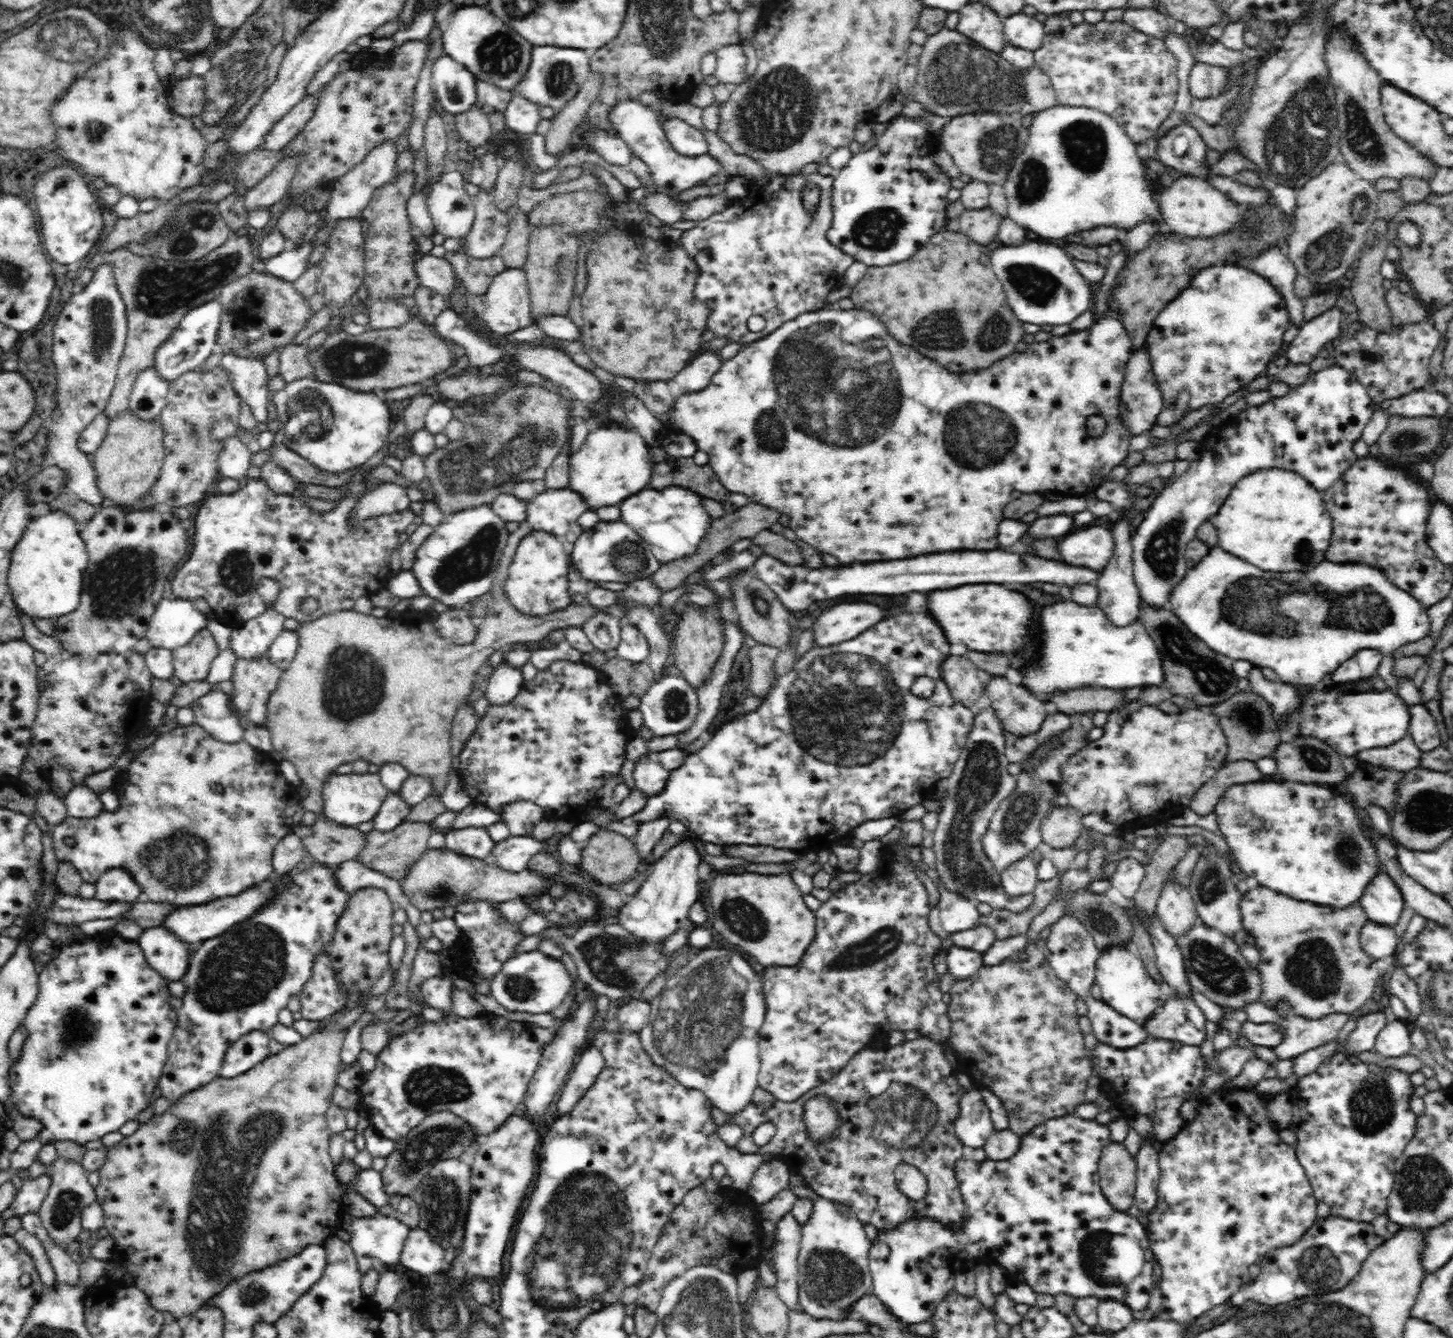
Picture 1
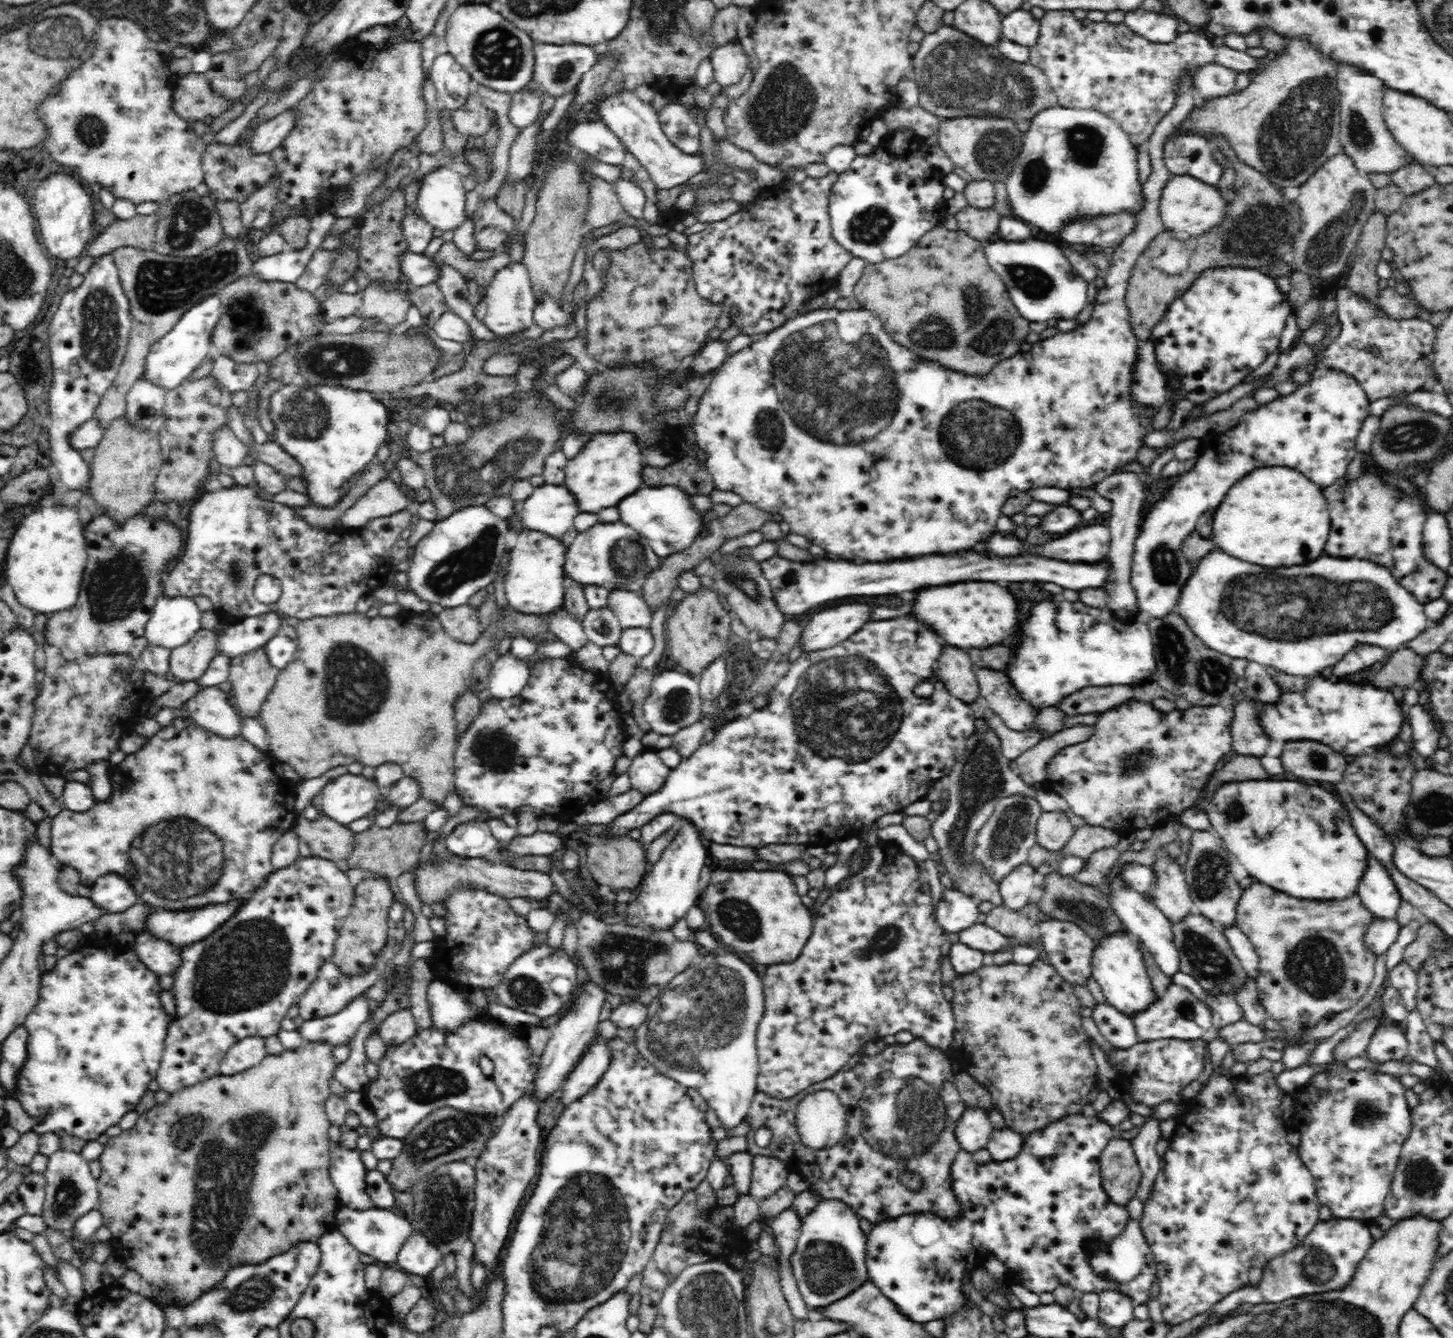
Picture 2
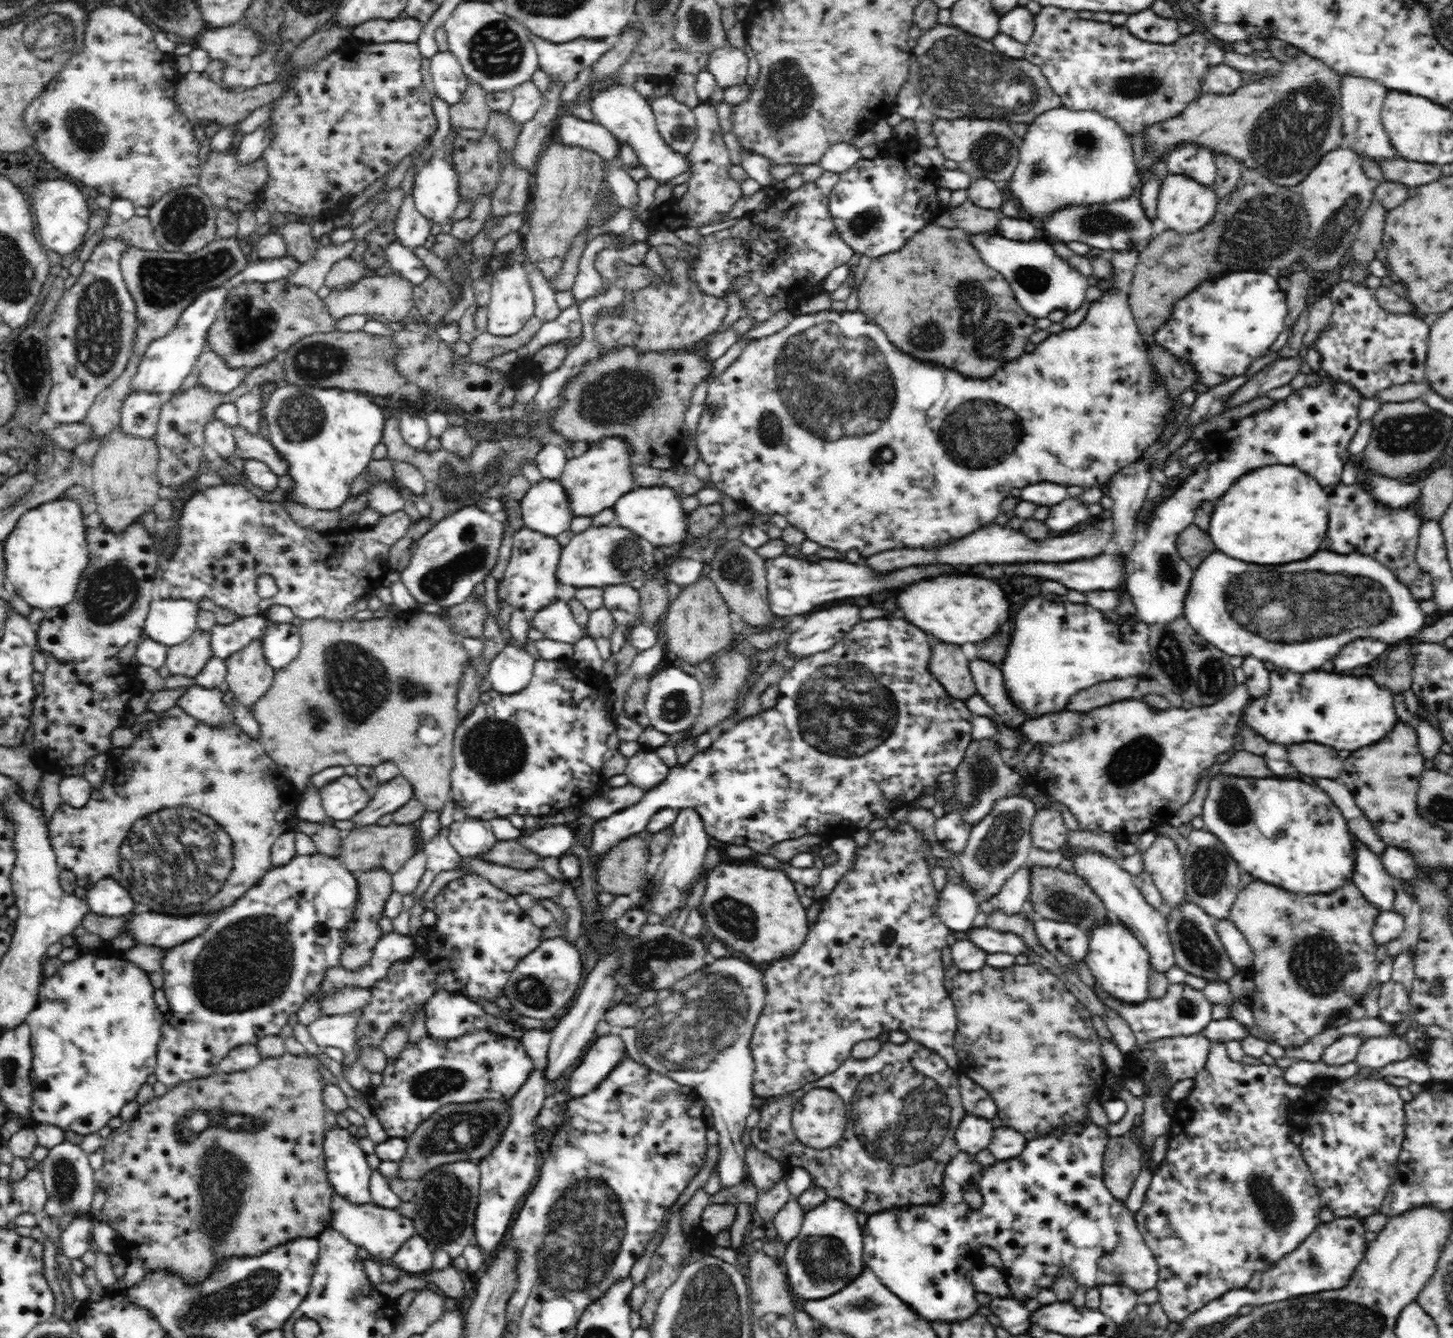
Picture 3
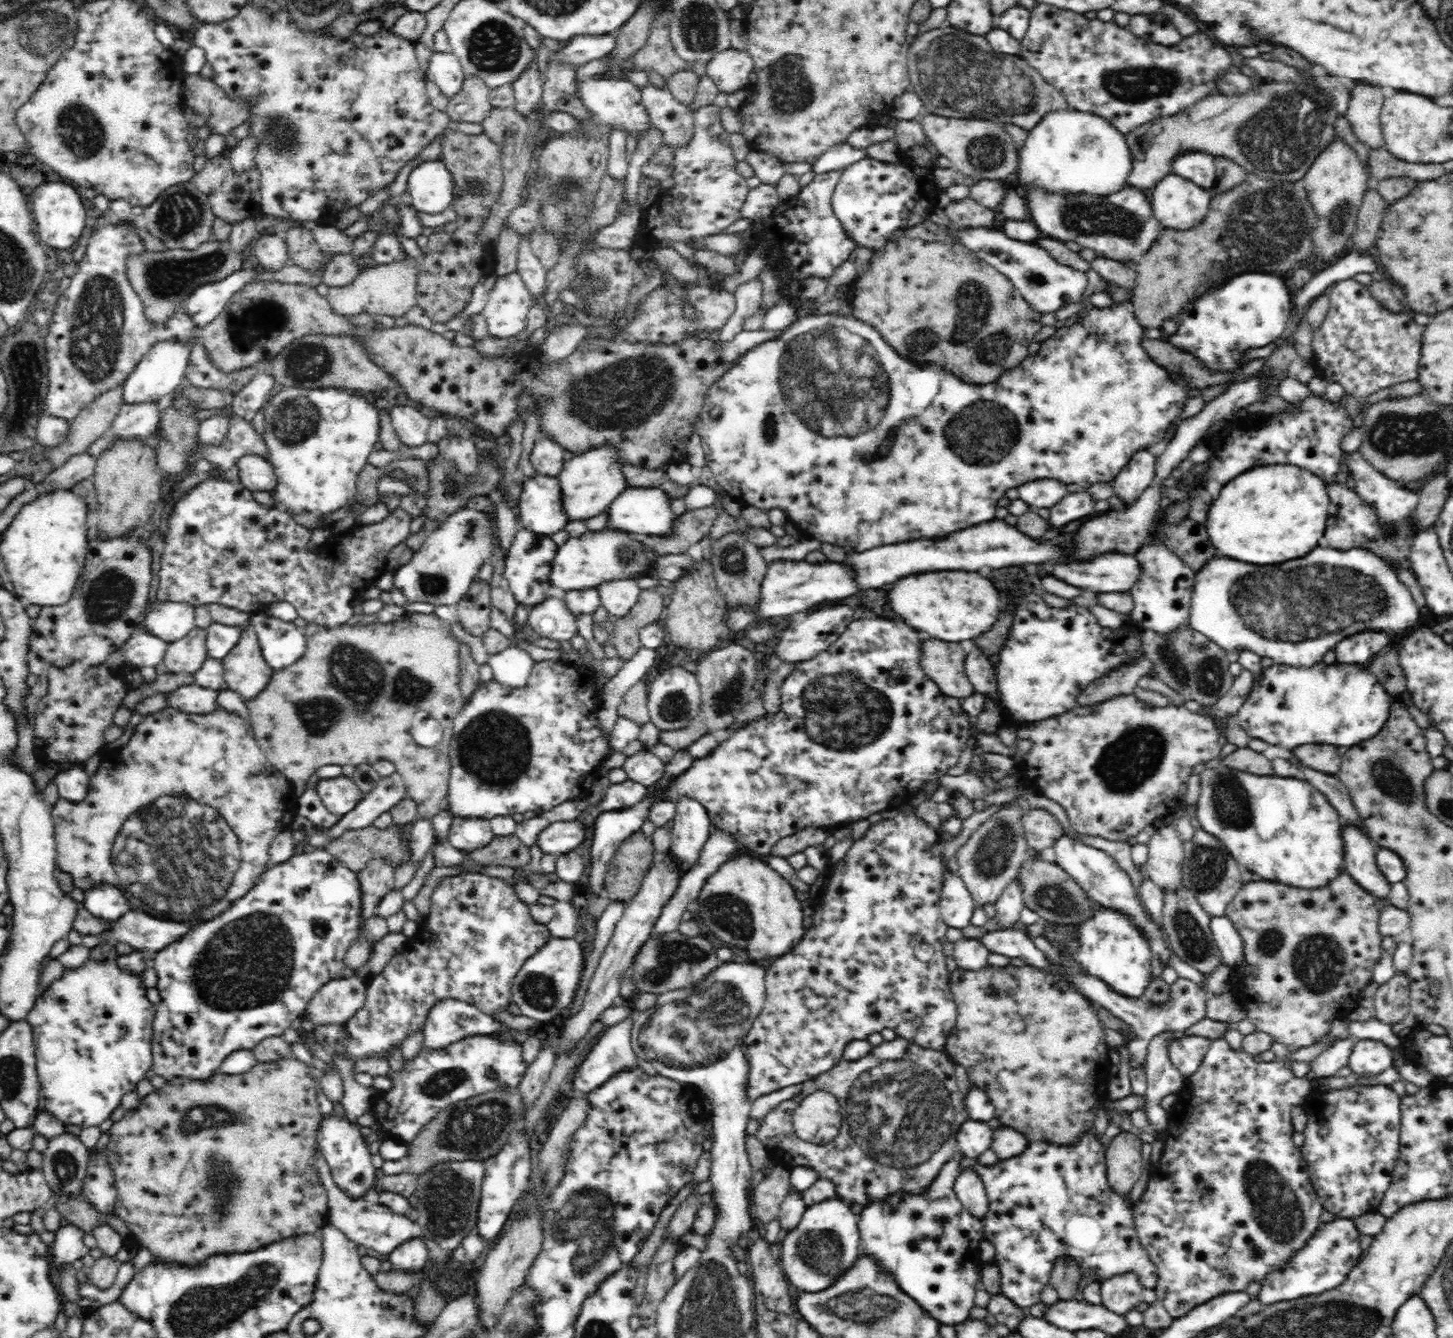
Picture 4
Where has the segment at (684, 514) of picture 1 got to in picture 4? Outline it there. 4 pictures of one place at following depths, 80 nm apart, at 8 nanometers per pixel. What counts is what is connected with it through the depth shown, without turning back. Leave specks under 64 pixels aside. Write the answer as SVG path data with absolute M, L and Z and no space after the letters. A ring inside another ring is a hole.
M626 487L608 508L608 523L612 530L639 535L665 535L671 531L677 515L672 509L672 498L660 488Z

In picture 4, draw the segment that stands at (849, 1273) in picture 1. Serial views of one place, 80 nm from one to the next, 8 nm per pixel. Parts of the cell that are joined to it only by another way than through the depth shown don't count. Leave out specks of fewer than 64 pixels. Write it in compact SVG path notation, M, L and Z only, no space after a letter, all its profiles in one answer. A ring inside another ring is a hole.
M840 1198L812 1204L802 1215L800 1222L787 1231L779 1246L779 1263L790 1284L808 1291L822 1290L833 1283L859 1255L856 1214L852 1213L849 1203Z

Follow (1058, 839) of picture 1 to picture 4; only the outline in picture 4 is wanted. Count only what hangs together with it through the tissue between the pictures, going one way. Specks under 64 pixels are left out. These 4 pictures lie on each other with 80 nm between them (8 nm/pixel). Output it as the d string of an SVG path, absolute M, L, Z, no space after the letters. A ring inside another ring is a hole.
M1026 809L1019 816L1027 846L1039 853L1053 845L1056 837L1064 834L1060 823L1046 809Z

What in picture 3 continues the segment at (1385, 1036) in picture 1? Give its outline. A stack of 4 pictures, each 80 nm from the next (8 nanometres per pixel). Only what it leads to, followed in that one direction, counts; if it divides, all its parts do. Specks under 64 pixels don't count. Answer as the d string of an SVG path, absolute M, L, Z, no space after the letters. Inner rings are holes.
M1392 1034L1386 1038L1368 1038L1358 1047L1354 1063L1360 1072L1376 1076L1389 1064L1409 1059L1412 1056L1407 1040L1400 1035Z

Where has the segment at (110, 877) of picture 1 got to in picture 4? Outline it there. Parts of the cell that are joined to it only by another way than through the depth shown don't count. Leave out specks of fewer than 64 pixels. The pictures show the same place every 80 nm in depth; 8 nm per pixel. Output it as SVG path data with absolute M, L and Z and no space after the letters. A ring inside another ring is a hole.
M98 884L85 891L83 905L96 918L110 921L120 918L126 911L133 909L124 897L122 889L109 884Z

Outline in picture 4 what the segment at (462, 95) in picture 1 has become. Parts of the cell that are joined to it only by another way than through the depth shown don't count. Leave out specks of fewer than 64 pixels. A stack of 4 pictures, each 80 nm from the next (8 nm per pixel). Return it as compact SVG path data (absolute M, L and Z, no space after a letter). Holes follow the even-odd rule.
M433 51L428 72L442 93L446 93L449 98L450 95L456 94L462 88L463 80L466 77L461 62L452 52Z

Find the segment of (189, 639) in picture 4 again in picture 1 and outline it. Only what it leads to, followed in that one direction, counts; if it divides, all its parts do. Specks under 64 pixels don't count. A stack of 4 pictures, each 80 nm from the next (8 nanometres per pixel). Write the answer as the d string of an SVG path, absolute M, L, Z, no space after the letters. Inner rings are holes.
M203 629L192 640L172 650L173 676L182 682L204 681L219 647L208 629Z

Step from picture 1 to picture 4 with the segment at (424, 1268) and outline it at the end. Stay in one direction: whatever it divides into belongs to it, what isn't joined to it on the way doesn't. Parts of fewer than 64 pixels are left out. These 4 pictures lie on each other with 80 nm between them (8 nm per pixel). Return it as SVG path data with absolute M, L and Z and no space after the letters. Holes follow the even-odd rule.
M420 1237L404 1241L395 1248L387 1259L391 1262L393 1270L403 1273L420 1271L428 1259L428 1249Z

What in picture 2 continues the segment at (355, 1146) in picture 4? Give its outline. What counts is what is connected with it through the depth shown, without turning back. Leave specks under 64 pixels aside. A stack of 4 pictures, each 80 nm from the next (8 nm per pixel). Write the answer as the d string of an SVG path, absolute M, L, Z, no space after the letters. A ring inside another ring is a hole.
M338 1142L338 1146L329 1150L329 1177L338 1190L338 1199L341 1203L353 1210L368 1210L375 1205L366 1189L366 1174L369 1170L364 1165L360 1152L358 1148L346 1148L344 1142Z

